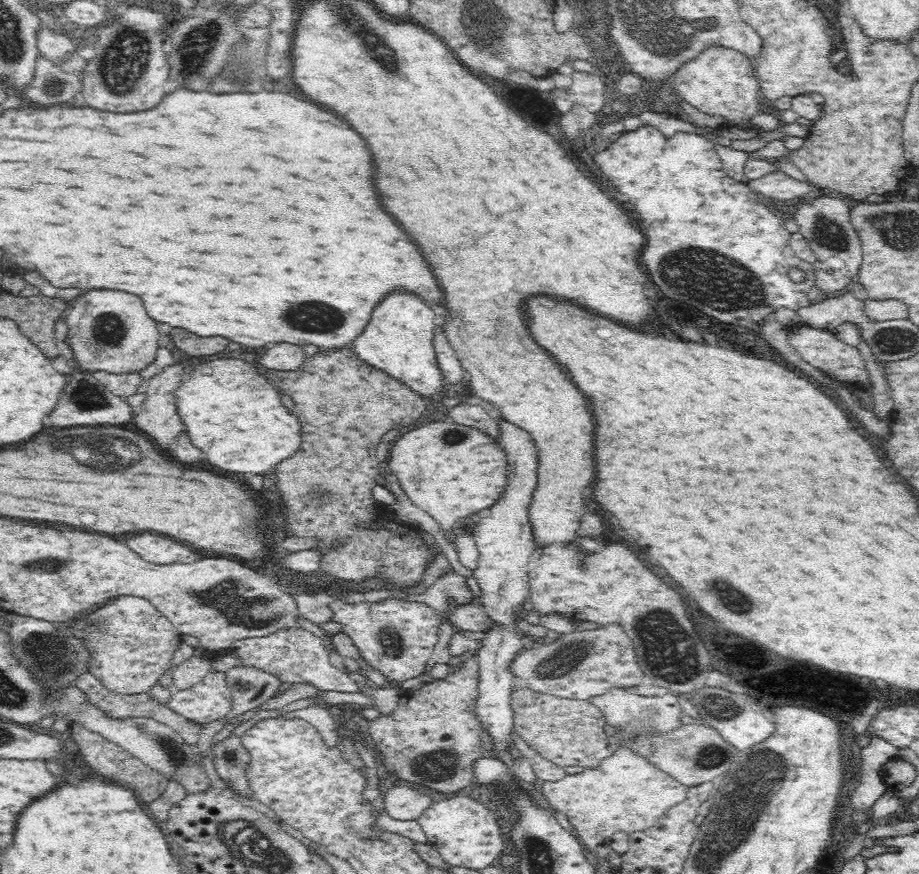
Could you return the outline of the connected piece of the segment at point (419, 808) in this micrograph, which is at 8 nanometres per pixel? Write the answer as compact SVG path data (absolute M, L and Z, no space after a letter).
M394 780L382 797L382 806L395 820L416 820L432 804L432 798L410 782Z

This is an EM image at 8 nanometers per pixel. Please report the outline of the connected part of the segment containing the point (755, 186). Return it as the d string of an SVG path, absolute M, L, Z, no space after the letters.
M783 171L770 172L760 178L745 181L750 190L778 201L788 201L803 197L811 191L811 185L789 177Z

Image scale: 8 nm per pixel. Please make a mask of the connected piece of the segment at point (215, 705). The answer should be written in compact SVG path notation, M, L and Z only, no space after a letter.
M210 669L184 691L174 691L167 706L200 725L224 718L232 710L233 695L222 670Z

